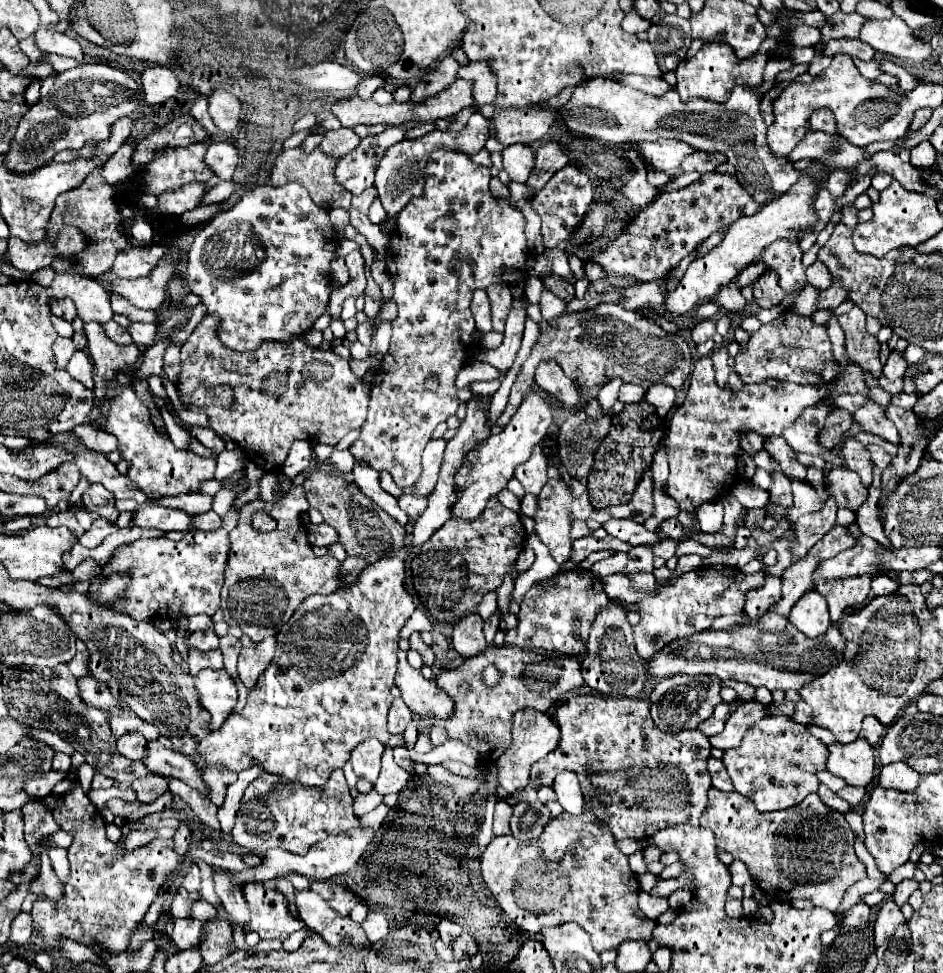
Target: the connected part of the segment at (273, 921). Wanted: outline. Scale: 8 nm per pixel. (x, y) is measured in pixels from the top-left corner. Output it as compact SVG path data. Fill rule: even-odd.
M244 883L242 893L250 907L248 929L256 931L260 939L284 941L292 931L302 929L302 923L288 913L286 899L278 889L262 883Z

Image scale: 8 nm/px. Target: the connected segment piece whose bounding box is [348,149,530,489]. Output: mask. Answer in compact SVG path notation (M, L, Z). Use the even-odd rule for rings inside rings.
M438 149L432 153L430 161L428 161L428 167L426 167L426 187L424 187L424 193L416 199L412 199L404 211L396 217L396 231L392 233L392 241L388 245L388 253L386 253L386 267L394 279L394 301L398 305L398 317L392 321L392 339L390 339L390 349L388 353L384 355L382 363L380 363L380 369L372 381L372 389L370 389L370 405L368 405L368 417L360 429L360 437L348 447L348 451L354 455L354 461L356 463L368 463L372 469L376 469L378 473L382 471L388 471L394 479L394 483L402 489L414 485L422 473L422 451L426 447L426 443L432 439L432 433L436 429L438 423L446 421L450 415L456 415L456 409L460 405L460 399L458 399L458 387L456 387L456 377L458 373L464 369L464 365L468 363L474 355L472 348L475 344L479 344L478 341L473 340L474 333L476 333L476 325L472 321L472 311L470 311L470 301L472 301L472 293L476 289L486 289L488 285L494 285L494 283L516 283L522 279L522 273L526 273L524 265L530 257L528 253L528 239L524 235L524 227L526 227L526 217L508 203L508 199L494 199L490 189L488 189L488 183L490 183L492 175L488 171L488 167L482 167L482 165L476 165L470 157L462 155L462 153L452 153L452 151L446 151L446 149ZM432 377L438 377L438 391L428 391L424 387L424 383Z

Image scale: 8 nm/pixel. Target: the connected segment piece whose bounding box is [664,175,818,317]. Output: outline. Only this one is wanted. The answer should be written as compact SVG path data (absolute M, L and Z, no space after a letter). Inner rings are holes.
M804 175L790 191L776 197L768 205L764 205L762 211L758 211L752 217L740 217L736 223L732 223L728 227L728 233L722 241L722 245L714 247L706 257L690 263L690 267L688 267L686 275L682 277L682 281L678 283L678 287L672 293L668 293L666 303L664 303L666 315L678 317L678 315L692 311L702 301L714 299L720 285L730 283L736 277L736 273L740 273L744 267L748 267L754 261L760 261L764 247L768 247L772 241L776 241L776 239L798 241L798 235L794 233L794 229L804 229L816 221L816 215L812 213L812 203L814 203L816 195L818 195L816 179Z

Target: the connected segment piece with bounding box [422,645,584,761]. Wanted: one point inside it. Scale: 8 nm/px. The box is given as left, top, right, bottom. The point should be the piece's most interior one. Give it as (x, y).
(482, 718)

